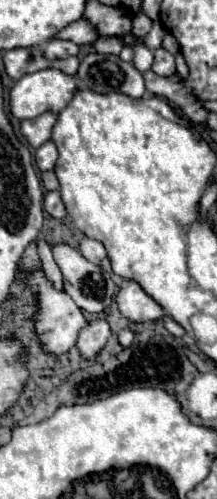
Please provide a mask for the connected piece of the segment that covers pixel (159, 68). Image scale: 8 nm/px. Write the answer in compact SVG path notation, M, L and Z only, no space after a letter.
M158 47L154 51L154 65L152 65L152 71L158 73L158 75L172 75L176 71L176 65L174 65L174 55L170 51L166 51L164 47Z

